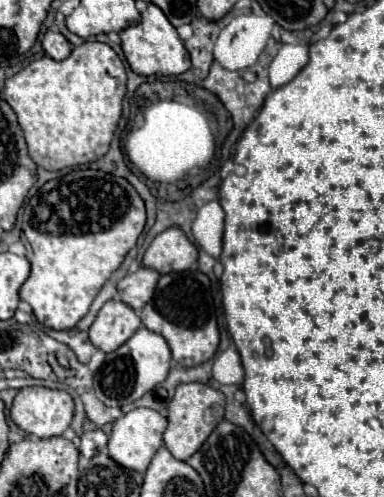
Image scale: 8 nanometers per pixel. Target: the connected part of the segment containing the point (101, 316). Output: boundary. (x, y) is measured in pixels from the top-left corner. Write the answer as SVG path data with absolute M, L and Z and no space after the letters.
M108 300L90 326L90 342L102 352L114 352L140 326L142 322L136 310L132 310L122 300Z

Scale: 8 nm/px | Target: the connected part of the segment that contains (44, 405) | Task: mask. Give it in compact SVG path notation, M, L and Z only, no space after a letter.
M44 386L22 388L12 404L12 420L36 438L60 436L74 418L74 400L64 390Z

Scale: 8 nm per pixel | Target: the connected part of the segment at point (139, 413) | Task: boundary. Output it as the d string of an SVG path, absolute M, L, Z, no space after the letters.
M136 408L130 410L128 414L120 416L114 426L112 426L112 434L108 440L108 454L112 460L116 460L118 464L122 464L124 468L136 470L136 472L144 472L152 460L152 456L156 454L156 450L162 446L162 434L166 430L166 416L162 416L160 412L152 410L152 408Z

